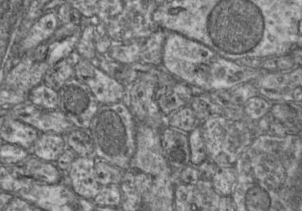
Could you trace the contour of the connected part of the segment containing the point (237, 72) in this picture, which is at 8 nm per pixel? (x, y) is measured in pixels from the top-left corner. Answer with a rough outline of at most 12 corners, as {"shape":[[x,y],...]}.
{"shape":[[167,32],[161,66],[196,92],[230,91],[262,68],[241,66]]}

